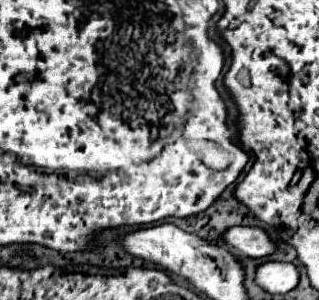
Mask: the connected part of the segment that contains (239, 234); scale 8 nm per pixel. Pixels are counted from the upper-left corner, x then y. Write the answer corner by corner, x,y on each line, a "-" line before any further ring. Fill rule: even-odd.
234,226
224,232
224,240
250,258
264,258
276,252
272,238
256,226

